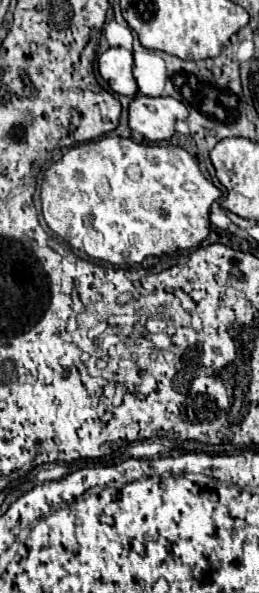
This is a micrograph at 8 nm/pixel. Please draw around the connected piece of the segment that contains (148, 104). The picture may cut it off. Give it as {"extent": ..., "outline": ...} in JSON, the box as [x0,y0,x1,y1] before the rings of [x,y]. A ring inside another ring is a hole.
{"extent":[130,95,188,141],"outline":[[[136,95],[130,103],[130,127],[148,141],[162,141],[174,135],[174,123],[186,119],[188,109],[172,97]]]}

